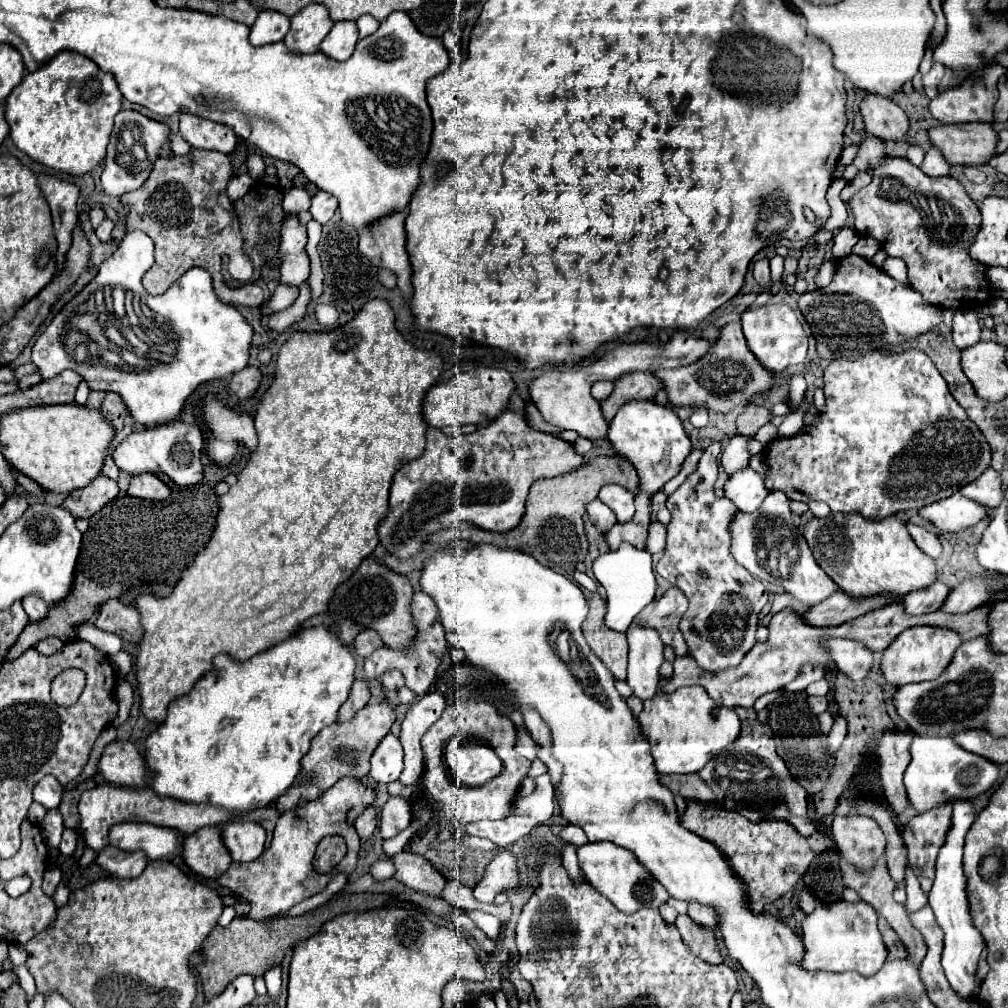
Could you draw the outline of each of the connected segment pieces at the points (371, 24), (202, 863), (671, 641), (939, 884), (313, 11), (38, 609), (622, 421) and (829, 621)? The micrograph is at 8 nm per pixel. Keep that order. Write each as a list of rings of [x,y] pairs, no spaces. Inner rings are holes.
[[[368,14],[360,16],[356,24],[358,24],[358,30],[360,30],[360,40],[366,38],[366,36],[370,36],[370,34],[374,34],[374,32],[378,30],[378,22],[376,22],[376,18],[372,18],[372,16],[368,16]]]
[[[206,826],[186,836],[182,858],[196,874],[204,878],[220,878],[232,864],[220,836],[220,828],[216,826]]]
[[[670,588],[666,594],[668,596],[662,596],[660,600],[650,602],[650,606],[646,606],[646,610],[640,612],[633,621],[648,620],[648,622],[652,622],[654,628],[658,630],[662,642],[666,646],[672,646],[676,656],[684,656],[684,654],[688,654],[688,646],[678,628],[678,622],[684,616],[686,600],[684,600],[684,594],[680,588]]]
[[[956,800],[954,802],[952,828],[946,836],[946,844],[940,848],[938,862],[936,862],[936,880],[934,880],[934,886],[928,896],[928,904],[932,906],[936,920],[946,934],[944,952],[942,952],[942,966],[944,966],[946,978],[948,978],[950,986],[954,988],[954,992],[958,992],[958,996],[964,1000],[974,1000],[980,992],[982,978],[978,976],[978,960],[984,950],[984,940],[982,940],[980,932],[974,928],[970,912],[968,912],[970,908],[968,908],[968,898],[966,898],[966,876],[962,870],[964,838],[972,826],[974,818],[976,818],[976,812],[974,812],[970,800]]]
[[[310,4],[292,18],[284,44],[296,52],[316,52],[332,26],[334,22],[330,20],[328,10],[322,4]]]
[[[26,596],[26,600],[22,600],[22,606],[32,622],[38,622],[38,620],[46,618],[46,614],[48,614],[48,604],[42,604],[42,600],[38,600],[38,596]]]
[[[634,400],[626,406],[622,406],[618,410],[618,414],[614,416],[614,420],[610,422],[608,428],[608,436],[606,440],[612,444],[614,452],[622,458],[626,458],[638,472],[640,484],[638,484],[638,492],[634,498],[634,506],[636,506],[636,514],[630,522],[616,522],[614,528],[604,532],[606,544],[610,550],[616,550],[620,546],[620,542],[630,542],[634,548],[644,548],[644,540],[646,540],[646,530],[650,526],[650,500],[652,496],[664,488],[664,484],[668,480],[672,480],[680,468],[682,462],[686,460],[686,456],[692,450],[692,442],[686,436],[680,418],[672,412],[672,408],[668,406],[660,406],[652,400]]]
[[[838,590],[830,598],[810,606],[802,614],[802,620],[806,620],[806,624],[810,626],[840,626],[866,612],[882,608],[884,604],[886,604],[884,596],[876,596],[870,600],[854,600]]]

